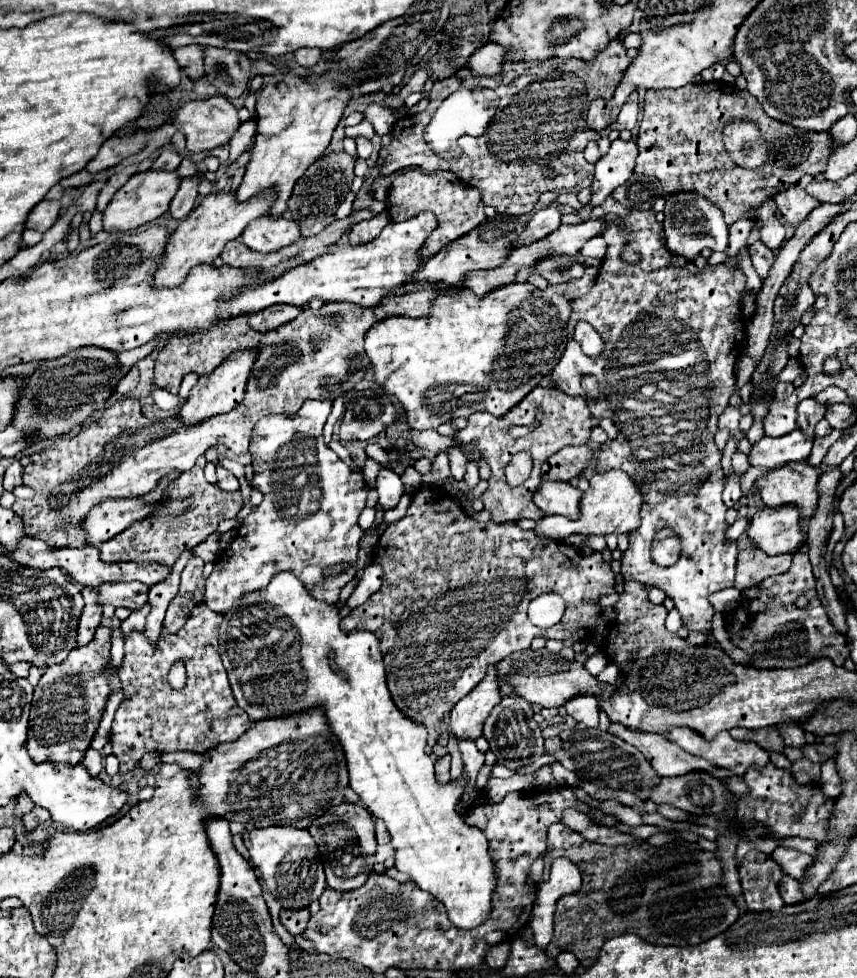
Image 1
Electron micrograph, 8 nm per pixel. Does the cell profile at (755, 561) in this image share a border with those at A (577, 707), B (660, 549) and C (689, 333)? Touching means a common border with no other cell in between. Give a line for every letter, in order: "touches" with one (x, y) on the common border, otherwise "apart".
A: apart
B: apart
C: touches (736, 569)

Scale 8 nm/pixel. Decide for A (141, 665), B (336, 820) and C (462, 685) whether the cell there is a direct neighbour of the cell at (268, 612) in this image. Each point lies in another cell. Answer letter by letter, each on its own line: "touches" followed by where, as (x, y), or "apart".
A: touches (227, 674)
B: touches (367, 810)
C: touches (386, 677)

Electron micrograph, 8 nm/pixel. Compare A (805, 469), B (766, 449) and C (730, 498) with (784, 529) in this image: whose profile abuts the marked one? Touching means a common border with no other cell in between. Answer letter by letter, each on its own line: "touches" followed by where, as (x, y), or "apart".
A: touches (790, 504)
B: apart
C: apart

